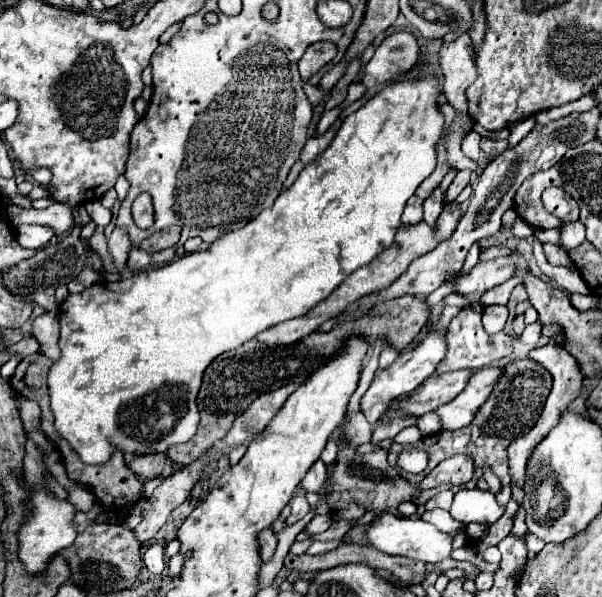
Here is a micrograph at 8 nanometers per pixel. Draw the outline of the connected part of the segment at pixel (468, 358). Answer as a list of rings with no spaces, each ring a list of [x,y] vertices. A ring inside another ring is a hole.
[[[462,308],[450,322],[448,326],[448,352],[446,358],[438,364],[436,374],[446,374],[452,370],[462,370],[462,368],[484,368],[490,366],[506,356],[512,354],[512,344],[514,344],[514,336],[506,334],[506,332],[498,332],[496,336],[488,334],[482,326],[482,314],[472,310],[472,308]]]

